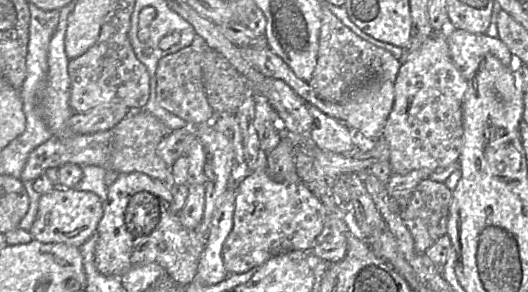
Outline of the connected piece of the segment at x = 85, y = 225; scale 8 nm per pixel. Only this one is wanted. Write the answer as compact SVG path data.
M56 186L39 199L36 219L29 230L34 240L81 247L95 235L104 212L104 204L93 192Z

